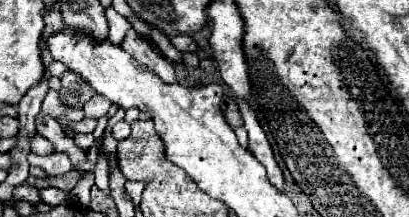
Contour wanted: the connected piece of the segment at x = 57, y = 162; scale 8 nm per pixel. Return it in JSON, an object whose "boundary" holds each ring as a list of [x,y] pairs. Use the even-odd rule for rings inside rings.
{"boundary":[[[28,153],[28,163],[42,167],[50,177],[70,171],[70,159],[66,153],[54,153],[54,155],[46,155],[46,157]]]}

